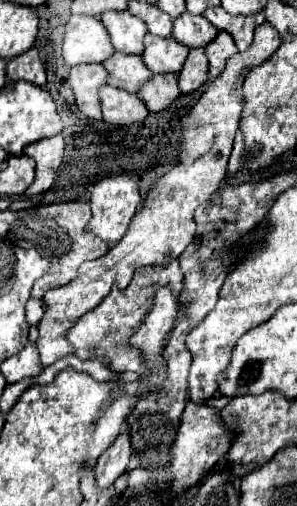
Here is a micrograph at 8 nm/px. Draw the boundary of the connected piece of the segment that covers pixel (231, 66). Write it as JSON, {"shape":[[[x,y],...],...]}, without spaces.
{"shape":[[[265,22],[255,28],[255,38],[251,46],[245,52],[237,52],[227,60],[227,66],[221,72],[221,76],[209,84],[199,102],[192,107],[187,116],[183,117],[183,133],[179,142],[181,148],[177,154],[179,164],[153,184],[143,202],[143,208],[133,216],[127,234],[115,246],[111,246],[105,256],[93,262],[83,262],[83,266],[79,266],[77,270],[77,276],[69,284],[53,288],[45,294],[47,310],[39,322],[37,338],[37,350],[43,368],[55,364],[65,356],[75,354],[71,342],[65,340],[71,324],[75,324],[75,320],[79,320],[79,316],[87,314],[91,308],[99,306],[113,286],[127,288],[135,268],[169,264],[171,260],[179,258],[183,250],[191,244],[197,230],[197,224],[193,220],[195,208],[207,202],[225,178],[227,160],[233,150],[233,138],[239,128],[239,118],[243,110],[241,106],[243,80],[247,72],[263,64],[263,60],[267,60],[267,56],[271,56],[275,48],[279,48],[279,44],[281,38],[271,24]]]}

